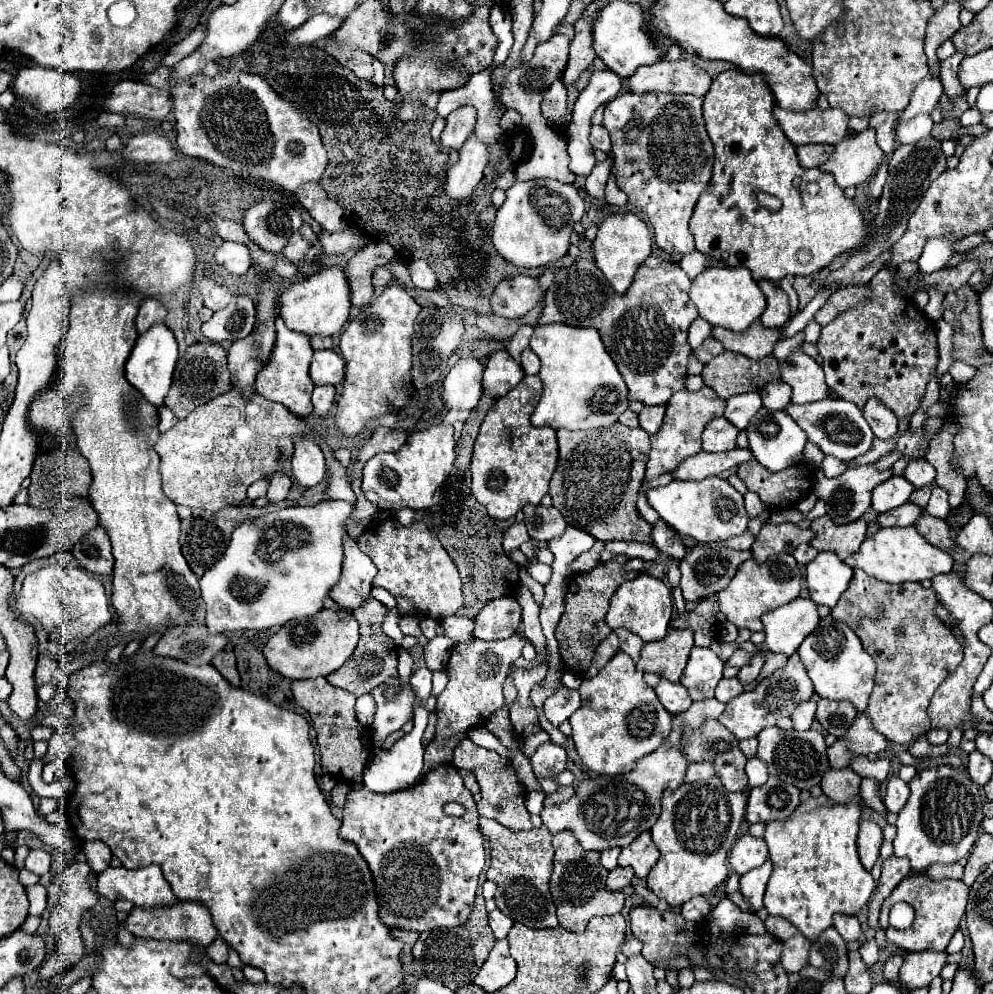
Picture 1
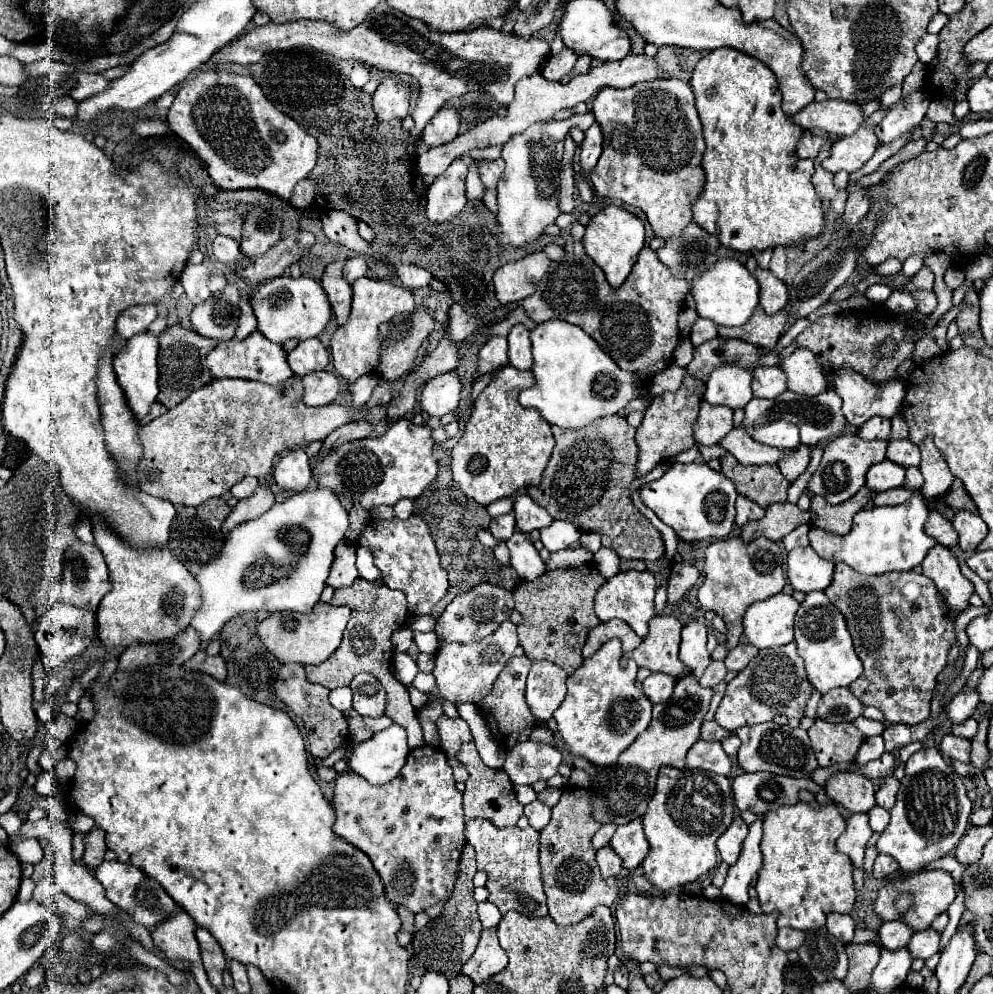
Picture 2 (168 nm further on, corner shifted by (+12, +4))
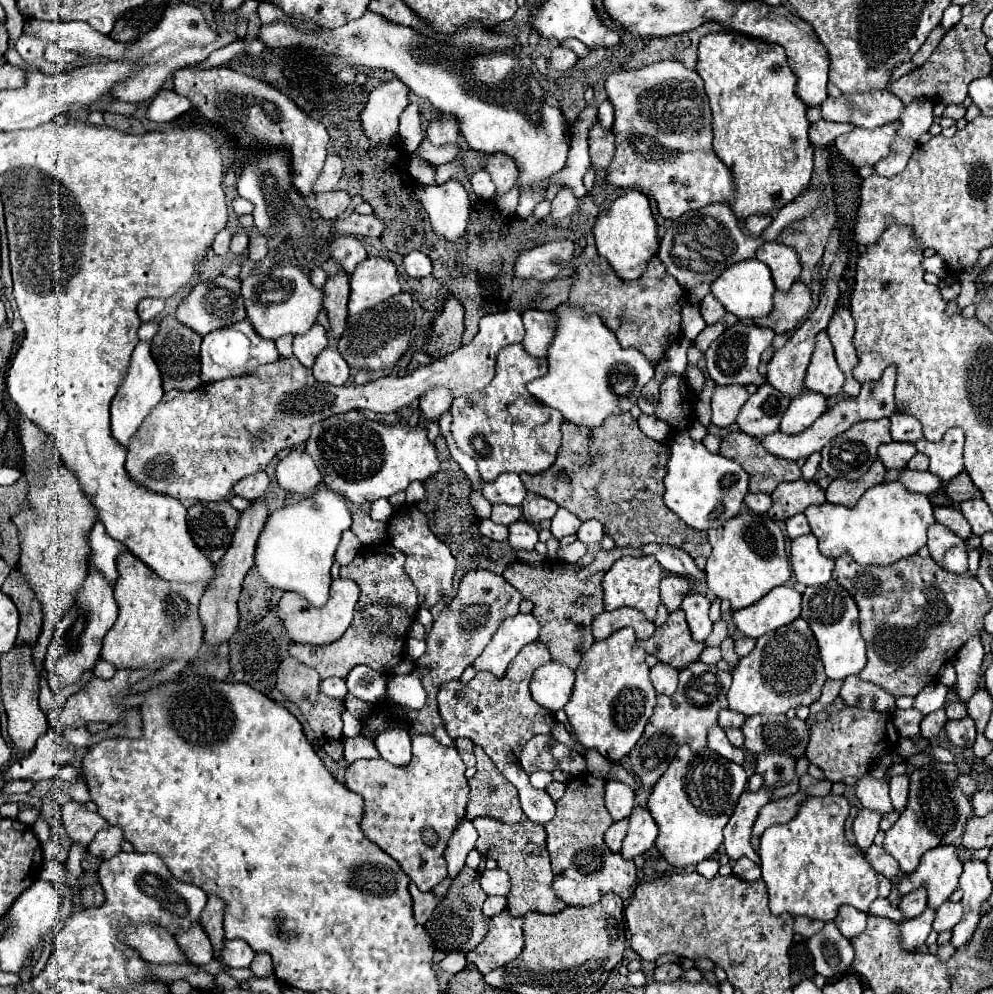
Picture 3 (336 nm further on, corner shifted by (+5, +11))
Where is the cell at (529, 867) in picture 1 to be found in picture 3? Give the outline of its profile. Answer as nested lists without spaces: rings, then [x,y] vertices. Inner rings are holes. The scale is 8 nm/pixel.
[[[477,818],[473,826],[479,832],[477,838],[477,852],[485,858],[497,860],[499,868],[509,874],[509,894],[507,894],[507,910],[513,916],[525,916],[527,912],[541,912],[541,914],[557,914],[567,908],[565,902],[555,898],[551,890],[553,872],[551,862],[545,846],[545,830],[533,822],[519,822],[519,824],[503,824],[495,818]]]

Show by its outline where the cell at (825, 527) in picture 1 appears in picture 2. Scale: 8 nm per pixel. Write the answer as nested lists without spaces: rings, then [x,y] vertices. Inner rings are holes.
[[[866,485],[854,497],[844,501],[842,505],[830,505],[824,497],[814,495],[810,509],[814,509],[816,519],[812,525],[830,529],[832,533],[838,533],[838,535],[846,535],[852,527],[854,513],[858,513],[858,509],[864,509],[868,505],[870,497],[872,497],[872,493]]]

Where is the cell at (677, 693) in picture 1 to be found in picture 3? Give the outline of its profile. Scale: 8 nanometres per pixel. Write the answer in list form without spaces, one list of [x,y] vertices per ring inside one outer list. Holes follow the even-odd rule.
[[[657,664],[651,668],[651,682],[657,690],[657,694],[665,694],[665,696],[673,696],[677,690],[677,674],[679,670],[667,664]]]

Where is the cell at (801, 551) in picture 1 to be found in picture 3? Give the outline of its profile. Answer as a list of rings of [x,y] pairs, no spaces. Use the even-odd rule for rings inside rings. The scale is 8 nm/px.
[[[795,514],[795,516],[789,518],[789,522],[785,522],[785,524],[787,524],[787,534],[789,534],[791,540],[797,538],[797,536],[805,536],[805,534],[811,532],[805,514]]]

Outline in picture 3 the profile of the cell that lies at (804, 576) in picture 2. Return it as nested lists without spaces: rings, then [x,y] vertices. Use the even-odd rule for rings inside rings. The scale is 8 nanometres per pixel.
[[[813,534],[799,536],[791,542],[791,566],[797,582],[805,586],[819,586],[831,580],[835,560],[825,558],[817,548]]]

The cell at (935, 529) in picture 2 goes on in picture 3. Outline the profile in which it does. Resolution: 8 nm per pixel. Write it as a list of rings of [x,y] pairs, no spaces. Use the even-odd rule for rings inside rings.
[[[939,506],[935,508],[935,520],[943,526],[947,526],[953,534],[957,534],[959,538],[967,540],[971,536],[971,528],[967,524],[967,520],[963,518],[961,510],[957,508],[949,508],[949,506]]]

